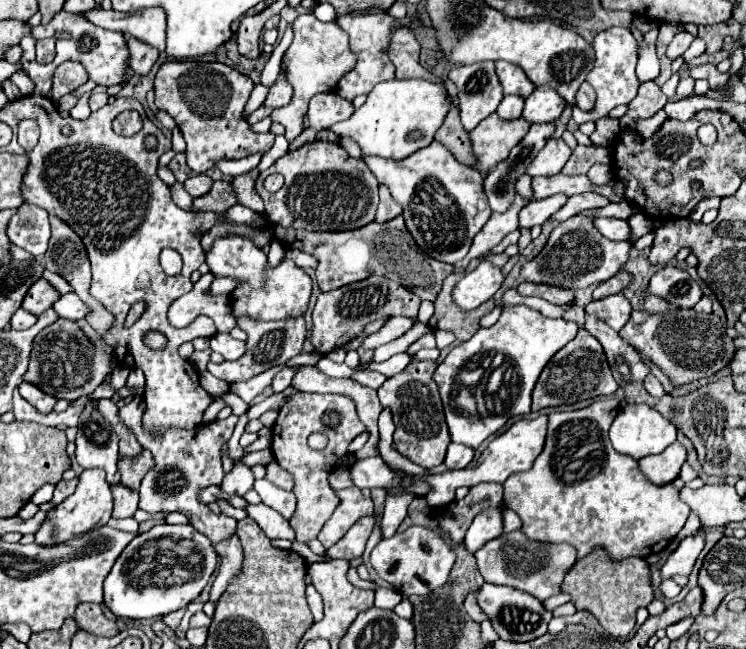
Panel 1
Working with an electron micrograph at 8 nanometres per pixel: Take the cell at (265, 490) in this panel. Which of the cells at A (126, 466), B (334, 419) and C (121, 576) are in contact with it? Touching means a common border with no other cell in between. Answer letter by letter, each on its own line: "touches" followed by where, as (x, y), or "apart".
A: apart
B: touches (296, 504)
C: apart

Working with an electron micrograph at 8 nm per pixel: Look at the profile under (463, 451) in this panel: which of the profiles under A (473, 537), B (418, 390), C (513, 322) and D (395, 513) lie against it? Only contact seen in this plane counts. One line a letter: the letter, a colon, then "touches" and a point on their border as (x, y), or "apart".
A: apart
B: touches (446, 452)
C: touches (464, 444)
D: apart

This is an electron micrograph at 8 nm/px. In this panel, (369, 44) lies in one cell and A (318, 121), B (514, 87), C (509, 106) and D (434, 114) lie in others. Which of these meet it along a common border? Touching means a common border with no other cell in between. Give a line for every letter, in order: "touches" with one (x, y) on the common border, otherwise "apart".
A: touches (342, 97)
B: apart
C: apart
D: touches (379, 83)

